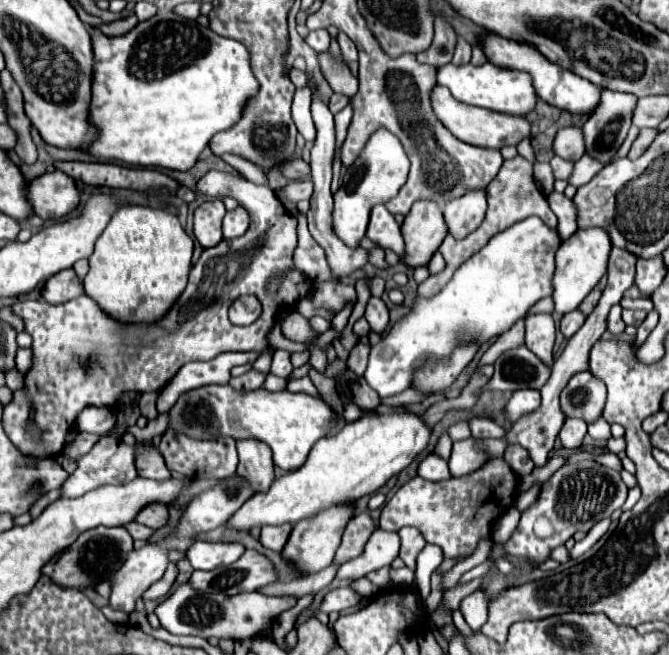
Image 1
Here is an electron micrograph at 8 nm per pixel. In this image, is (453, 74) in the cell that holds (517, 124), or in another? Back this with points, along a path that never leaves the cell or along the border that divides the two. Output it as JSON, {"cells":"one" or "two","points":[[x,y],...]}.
{"cells":"two","points":[[436,85],[446,87],[451,92],[451,95],[461,103],[475,107],[484,107],[491,111],[528,116]]}

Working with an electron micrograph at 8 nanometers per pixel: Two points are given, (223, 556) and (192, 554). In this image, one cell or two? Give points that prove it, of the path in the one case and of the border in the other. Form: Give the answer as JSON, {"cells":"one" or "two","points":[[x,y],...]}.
{"cells":"one","points":[[208,553]]}

